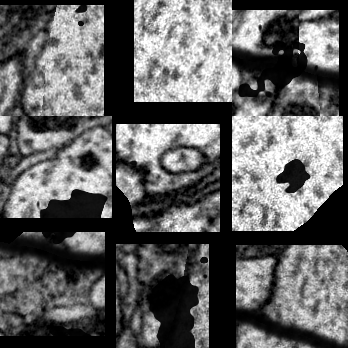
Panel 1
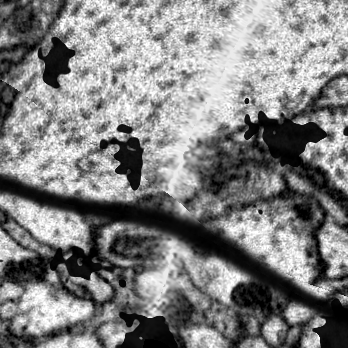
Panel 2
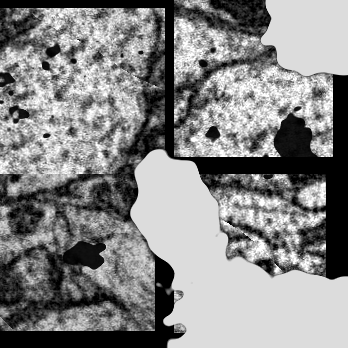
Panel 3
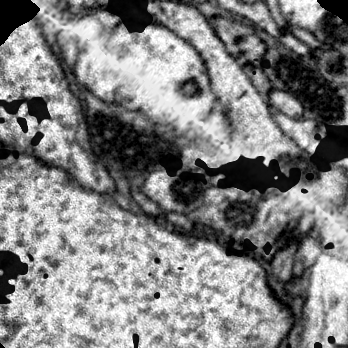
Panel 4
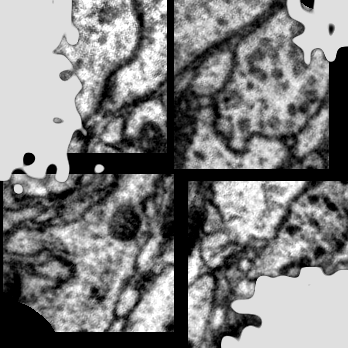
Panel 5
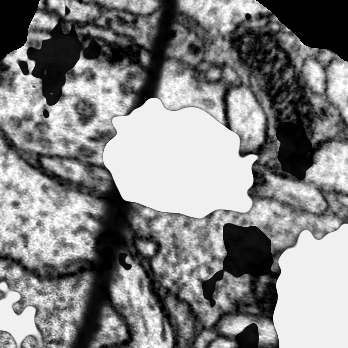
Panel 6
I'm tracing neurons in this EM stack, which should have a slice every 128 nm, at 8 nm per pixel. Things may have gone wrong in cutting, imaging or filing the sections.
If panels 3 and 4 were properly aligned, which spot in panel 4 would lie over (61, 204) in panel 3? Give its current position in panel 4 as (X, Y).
(323, 179)

